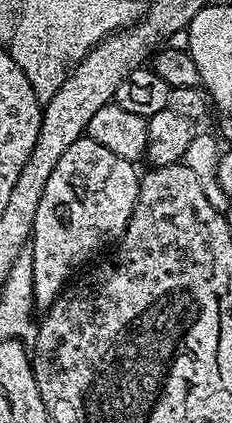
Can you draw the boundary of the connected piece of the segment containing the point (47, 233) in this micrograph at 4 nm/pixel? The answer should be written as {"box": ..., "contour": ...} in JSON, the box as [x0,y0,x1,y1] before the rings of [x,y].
{"box":[28,135,140,311],"contour":[[[89,135],[76,139],[76,143],[72,143],[72,147],[64,151],[64,155],[60,155],[60,163],[56,163],[47,185],[44,186],[44,195],[40,195],[40,207],[36,207],[34,236],[28,246],[34,259],[32,280],[34,303],[39,310],[45,311],[50,308],[50,304],[61,295],[62,290],[75,276],[74,269],[81,270],[89,266],[95,258],[105,254],[122,240],[138,198],[140,173],[134,169],[137,169],[135,162],[120,159],[120,155],[108,151],[108,147],[100,147],[100,143],[93,141]]]}

